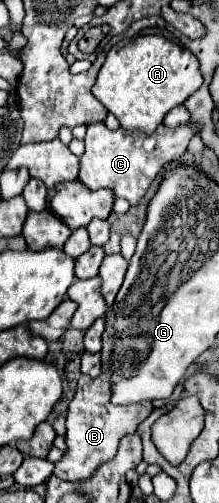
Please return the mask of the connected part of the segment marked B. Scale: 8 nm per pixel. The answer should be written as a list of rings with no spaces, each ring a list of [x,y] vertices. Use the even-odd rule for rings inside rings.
[[[103,373],[99,377],[81,375],[77,383],[75,397],[69,403],[67,413],[67,435],[65,435],[65,453],[55,463],[53,473],[67,481],[79,481],[93,475],[95,467],[113,457],[117,453],[117,443],[123,435],[129,435],[137,429],[137,425],[153,411],[151,401],[139,401],[129,405],[113,405],[111,403],[111,381]]]

